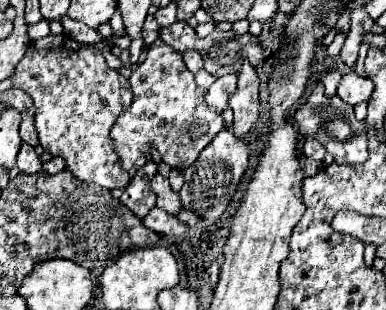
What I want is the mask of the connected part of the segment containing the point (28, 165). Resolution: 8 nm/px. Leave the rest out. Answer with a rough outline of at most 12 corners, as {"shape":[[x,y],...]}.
{"shape":[[22,144],[16,166],[24,174],[36,174],[42,162],[30,144]]}

